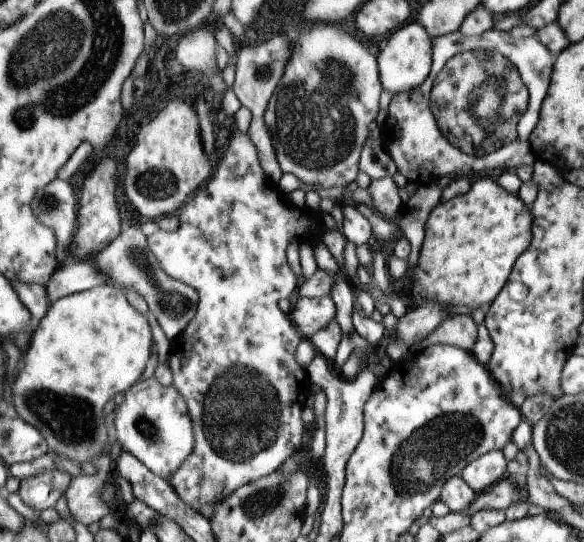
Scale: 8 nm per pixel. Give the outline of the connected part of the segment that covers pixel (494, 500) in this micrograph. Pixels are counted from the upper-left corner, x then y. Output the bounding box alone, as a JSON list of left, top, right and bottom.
[465,475,526,516]

